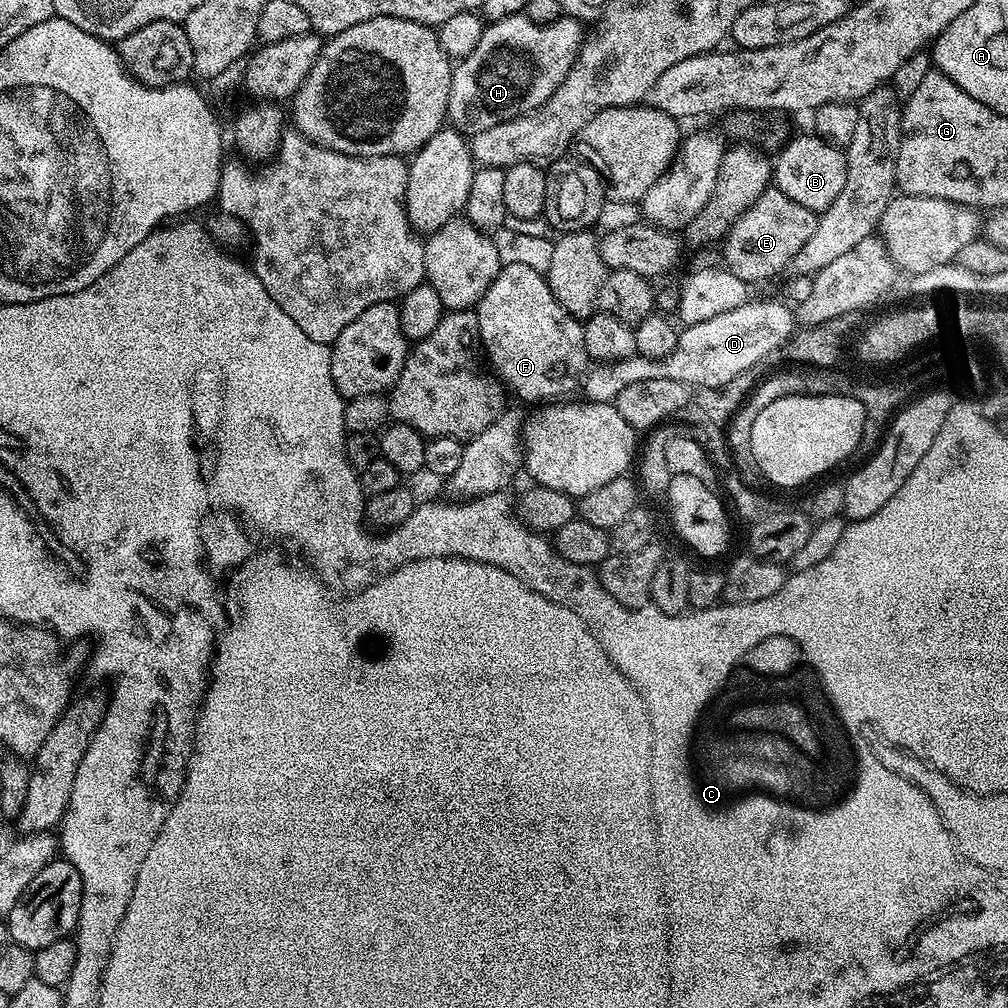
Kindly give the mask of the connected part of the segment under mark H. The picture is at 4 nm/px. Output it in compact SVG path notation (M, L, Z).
M522 14L515 16L507 16L502 20L493 20L487 25L482 34L482 42L478 42L478 46L474 46L474 54L470 54L466 59L459 61L452 69L452 81L450 82L450 102L448 103L448 120L451 127L456 131L463 134L473 134L482 130L489 130L490 126L496 126L499 123L506 122L507 120L514 119L516 116L526 115L543 106L548 99L554 94L562 82L570 73L571 67L576 62L576 55L580 52L580 45L586 39L586 31L576 20L571 20L571 15L565 14L559 20L552 20L549 24L539 24L530 18L526 18Z

